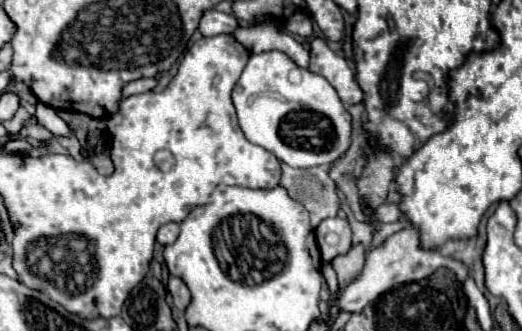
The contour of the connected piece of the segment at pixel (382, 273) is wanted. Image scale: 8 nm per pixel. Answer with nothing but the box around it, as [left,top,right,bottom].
[323,227,467,313]

